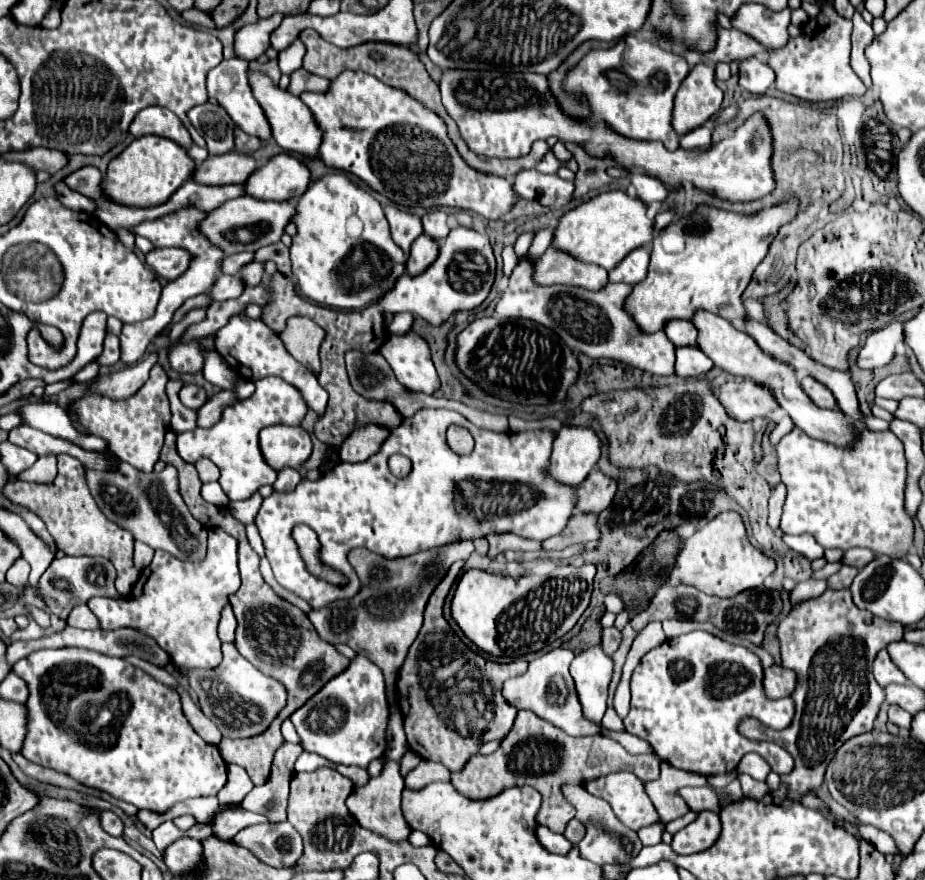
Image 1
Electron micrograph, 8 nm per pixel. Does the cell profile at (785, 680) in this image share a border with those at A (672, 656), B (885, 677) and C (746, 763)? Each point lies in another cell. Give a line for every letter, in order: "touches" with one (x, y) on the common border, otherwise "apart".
A: touches (766, 693)
B: apart
C: apart

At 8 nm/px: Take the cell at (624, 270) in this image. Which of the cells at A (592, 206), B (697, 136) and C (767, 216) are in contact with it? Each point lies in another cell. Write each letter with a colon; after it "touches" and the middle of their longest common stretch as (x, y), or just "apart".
A: touches (627, 255)
B: apart
C: touches (647, 268)

